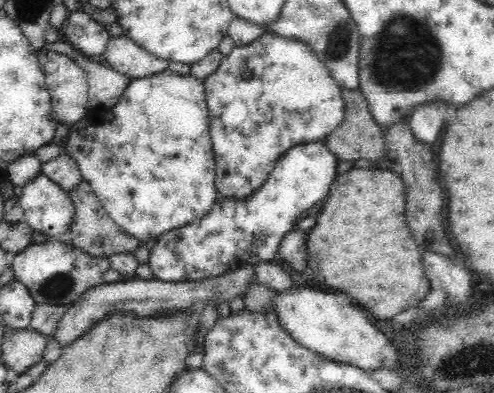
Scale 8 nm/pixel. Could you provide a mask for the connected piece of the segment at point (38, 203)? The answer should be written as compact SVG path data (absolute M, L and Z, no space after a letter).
M40 173L24 184L18 199L25 222L33 232L58 239L61 234L70 230L74 217L73 201L68 192L45 174Z

